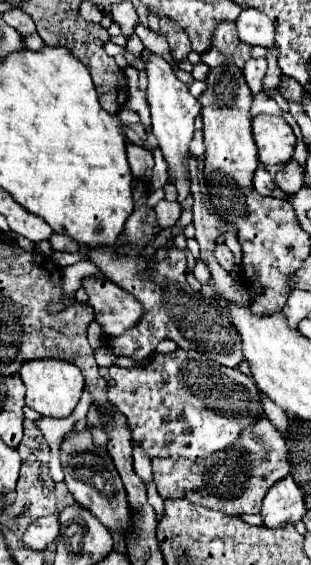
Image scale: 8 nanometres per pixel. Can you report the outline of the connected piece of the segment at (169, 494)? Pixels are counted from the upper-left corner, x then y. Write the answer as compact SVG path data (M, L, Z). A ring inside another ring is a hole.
M261 419L251 429L245 429L241 433L241 441L235 447L211 455L201 465L181 457L153 459L155 485L163 501L173 501L183 497L195 505L217 509L227 515L259 513L261 501L269 491L269 487L275 481L287 477L289 469L291 465L285 439L267 419Z

